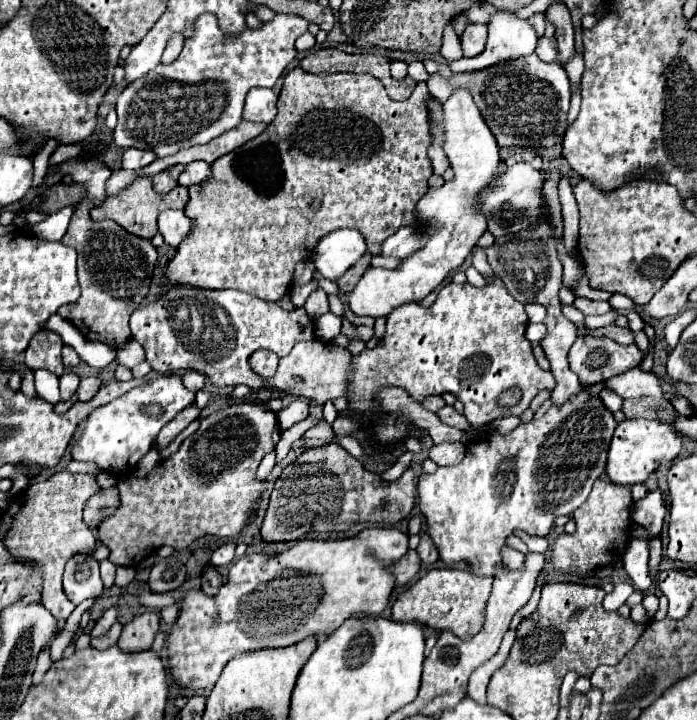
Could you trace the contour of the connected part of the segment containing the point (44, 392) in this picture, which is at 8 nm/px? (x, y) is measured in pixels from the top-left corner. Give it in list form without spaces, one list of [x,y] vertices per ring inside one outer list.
[[[38,369],[34,371],[34,382],[39,397],[51,404],[60,402],[59,377],[47,370]]]

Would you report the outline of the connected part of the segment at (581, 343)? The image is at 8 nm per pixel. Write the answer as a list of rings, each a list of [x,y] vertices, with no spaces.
[[[582,336],[572,344],[568,360],[582,384],[596,384],[638,366],[642,352],[636,344],[620,346],[612,338]]]

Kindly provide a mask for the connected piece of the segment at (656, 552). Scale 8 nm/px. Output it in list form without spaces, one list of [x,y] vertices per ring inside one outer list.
[[[654,538],[654,540],[650,542],[650,568],[652,568],[652,570],[658,568],[660,560],[662,560],[662,544],[660,544],[658,538]]]

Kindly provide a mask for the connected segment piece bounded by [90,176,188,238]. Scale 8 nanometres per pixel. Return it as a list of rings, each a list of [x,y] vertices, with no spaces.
[[[142,176],[136,178],[128,188],[124,188],[122,192],[118,192],[116,196],[108,198],[106,202],[102,202],[100,206],[90,210],[90,218],[92,220],[114,220],[116,224],[120,224],[122,228],[126,228],[128,232],[140,236],[140,238],[152,238],[156,234],[156,218],[162,210],[166,208],[184,208],[188,202],[188,188],[184,186],[176,186],[174,190],[170,190],[168,194],[158,194],[152,190],[152,180]]]

